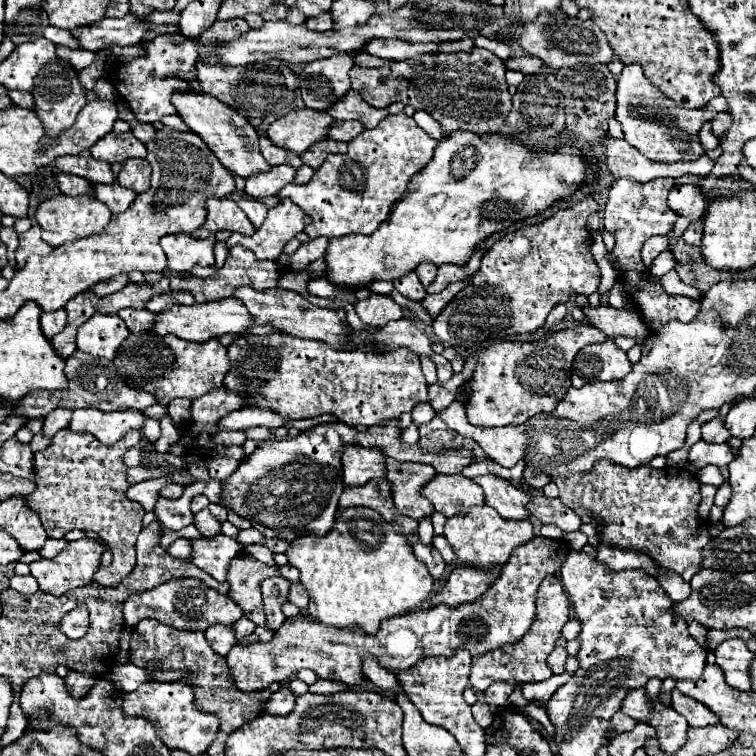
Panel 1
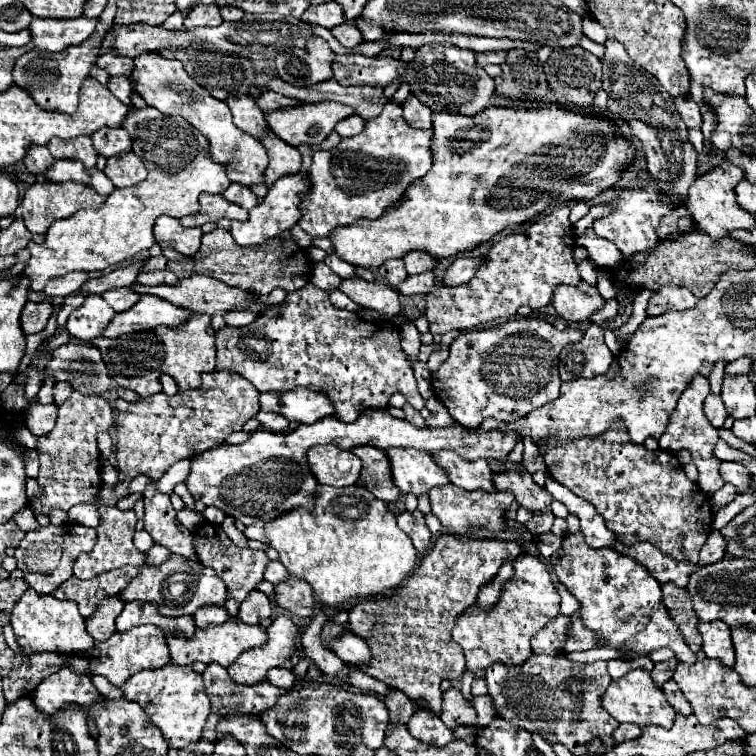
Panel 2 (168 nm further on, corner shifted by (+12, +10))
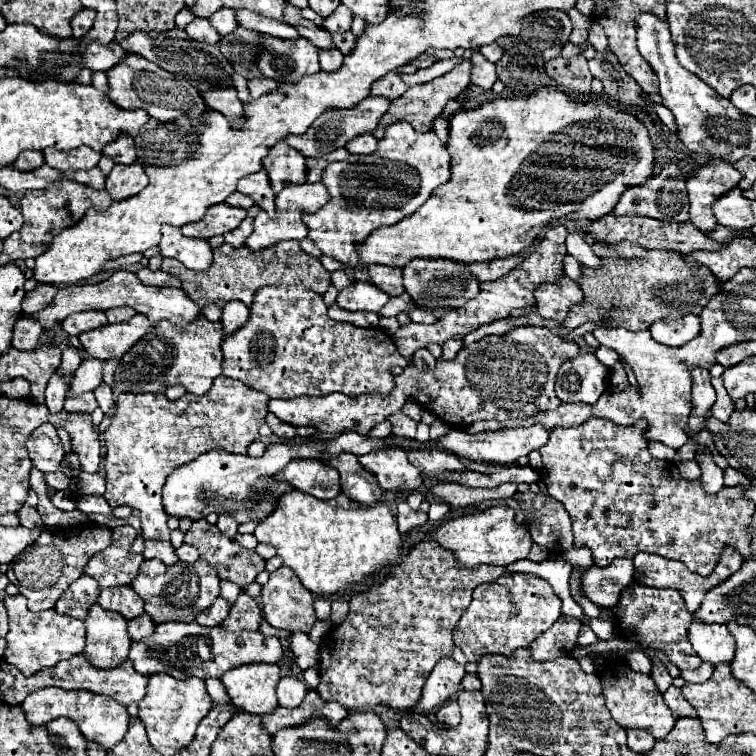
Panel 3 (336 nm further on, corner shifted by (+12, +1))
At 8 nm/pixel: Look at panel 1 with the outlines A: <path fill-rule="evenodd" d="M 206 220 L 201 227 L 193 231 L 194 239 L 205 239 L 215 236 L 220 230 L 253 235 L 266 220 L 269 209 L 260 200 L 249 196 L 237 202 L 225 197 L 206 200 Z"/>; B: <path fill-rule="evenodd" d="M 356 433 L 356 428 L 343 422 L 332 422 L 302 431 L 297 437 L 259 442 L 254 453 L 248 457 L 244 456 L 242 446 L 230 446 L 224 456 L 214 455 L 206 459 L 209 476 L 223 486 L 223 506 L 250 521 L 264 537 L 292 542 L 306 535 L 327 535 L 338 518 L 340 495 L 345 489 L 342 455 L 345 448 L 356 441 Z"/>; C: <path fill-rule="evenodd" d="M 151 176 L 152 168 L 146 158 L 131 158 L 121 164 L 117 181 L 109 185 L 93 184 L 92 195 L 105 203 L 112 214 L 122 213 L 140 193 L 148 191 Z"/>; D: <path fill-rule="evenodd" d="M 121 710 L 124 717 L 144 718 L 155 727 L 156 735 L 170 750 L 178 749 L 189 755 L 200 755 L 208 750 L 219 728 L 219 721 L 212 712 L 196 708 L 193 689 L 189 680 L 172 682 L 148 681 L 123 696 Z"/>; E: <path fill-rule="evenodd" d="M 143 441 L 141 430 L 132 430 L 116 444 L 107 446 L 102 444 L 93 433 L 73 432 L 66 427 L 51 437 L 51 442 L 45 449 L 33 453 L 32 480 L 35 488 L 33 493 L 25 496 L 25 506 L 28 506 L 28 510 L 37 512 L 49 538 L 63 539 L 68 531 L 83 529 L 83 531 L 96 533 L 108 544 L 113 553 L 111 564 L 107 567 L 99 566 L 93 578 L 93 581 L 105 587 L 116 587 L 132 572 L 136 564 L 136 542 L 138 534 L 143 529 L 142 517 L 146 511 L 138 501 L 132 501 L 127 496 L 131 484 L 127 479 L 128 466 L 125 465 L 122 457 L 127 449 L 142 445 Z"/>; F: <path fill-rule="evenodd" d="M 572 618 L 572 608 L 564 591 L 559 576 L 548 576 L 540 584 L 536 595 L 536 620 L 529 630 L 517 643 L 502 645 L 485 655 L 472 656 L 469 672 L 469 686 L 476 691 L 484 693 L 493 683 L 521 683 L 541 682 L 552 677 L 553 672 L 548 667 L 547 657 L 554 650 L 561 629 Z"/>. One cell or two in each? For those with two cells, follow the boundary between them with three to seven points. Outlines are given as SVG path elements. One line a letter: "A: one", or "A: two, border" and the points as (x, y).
A: two, border (237, 201), (237, 205), (255, 229)
B: two, border (245, 457), (234, 470), (221, 482)
C: two, border (116, 181), (127, 188), (138, 194)
D: one
E: one
F: one

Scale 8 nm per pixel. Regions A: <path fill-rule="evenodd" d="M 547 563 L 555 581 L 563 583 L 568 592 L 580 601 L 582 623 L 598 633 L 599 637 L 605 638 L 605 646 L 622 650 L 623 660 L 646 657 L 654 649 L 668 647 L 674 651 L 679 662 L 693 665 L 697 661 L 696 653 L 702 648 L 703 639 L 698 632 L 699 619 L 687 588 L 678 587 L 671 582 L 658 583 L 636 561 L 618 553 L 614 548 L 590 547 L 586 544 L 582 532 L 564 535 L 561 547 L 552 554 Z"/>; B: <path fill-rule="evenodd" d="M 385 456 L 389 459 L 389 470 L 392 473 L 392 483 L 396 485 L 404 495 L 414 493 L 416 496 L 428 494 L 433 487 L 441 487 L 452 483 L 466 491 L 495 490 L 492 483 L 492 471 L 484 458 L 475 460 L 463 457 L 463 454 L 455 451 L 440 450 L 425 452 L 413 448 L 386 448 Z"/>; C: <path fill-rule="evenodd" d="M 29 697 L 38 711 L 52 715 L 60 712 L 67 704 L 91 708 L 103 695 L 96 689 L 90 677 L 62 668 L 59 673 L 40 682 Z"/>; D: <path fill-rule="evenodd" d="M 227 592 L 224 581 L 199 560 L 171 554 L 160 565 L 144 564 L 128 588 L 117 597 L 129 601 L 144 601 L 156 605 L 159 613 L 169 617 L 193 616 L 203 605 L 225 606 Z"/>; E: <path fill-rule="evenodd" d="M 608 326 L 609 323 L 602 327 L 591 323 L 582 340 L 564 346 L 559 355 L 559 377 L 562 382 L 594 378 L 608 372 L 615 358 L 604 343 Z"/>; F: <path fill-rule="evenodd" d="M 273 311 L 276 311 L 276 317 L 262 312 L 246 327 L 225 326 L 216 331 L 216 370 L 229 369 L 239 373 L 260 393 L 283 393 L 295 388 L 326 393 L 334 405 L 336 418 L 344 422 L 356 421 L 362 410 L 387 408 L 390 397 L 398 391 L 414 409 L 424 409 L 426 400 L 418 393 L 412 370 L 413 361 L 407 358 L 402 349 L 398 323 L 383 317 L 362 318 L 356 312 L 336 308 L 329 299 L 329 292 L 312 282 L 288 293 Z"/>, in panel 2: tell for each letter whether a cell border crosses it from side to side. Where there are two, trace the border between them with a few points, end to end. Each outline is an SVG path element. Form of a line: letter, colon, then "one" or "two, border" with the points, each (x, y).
A: two, border (660, 584), (661, 600), (667, 615), (679, 630), (683, 641), (695, 653)
B: two, border (429, 452), (428, 454), (451, 482)
C: one
D: one
E: one
F: one

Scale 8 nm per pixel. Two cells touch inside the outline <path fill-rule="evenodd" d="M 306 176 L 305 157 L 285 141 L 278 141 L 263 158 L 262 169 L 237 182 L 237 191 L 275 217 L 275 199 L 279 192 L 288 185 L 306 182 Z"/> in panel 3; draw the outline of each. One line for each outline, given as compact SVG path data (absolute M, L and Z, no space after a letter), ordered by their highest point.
M278 141L263 158L263 167L269 178L272 190L278 195L284 187L306 182L307 166L305 157L298 150Z
M264 167L254 172L250 178L240 179L237 182L237 191L252 198L252 201L261 210L268 212L270 217L275 217L275 199L277 194L272 190Z

